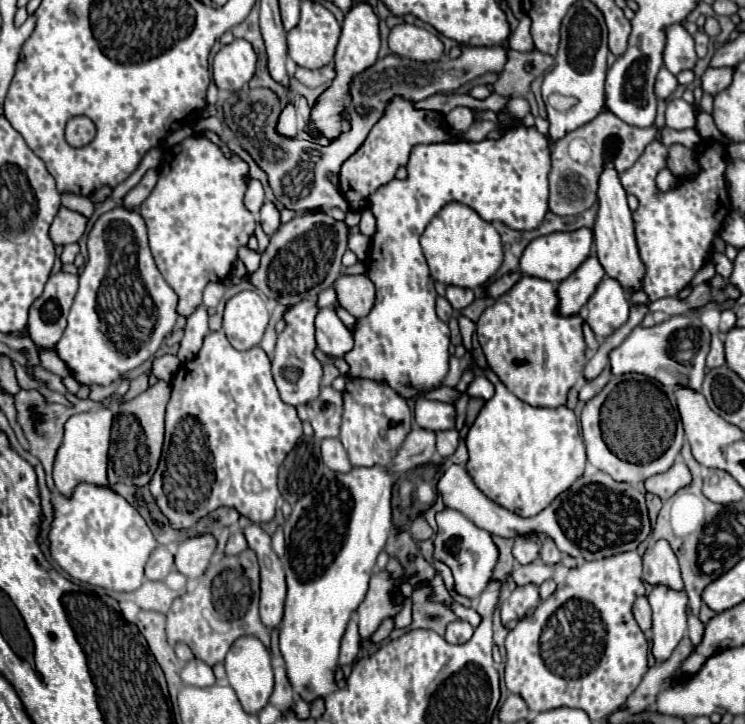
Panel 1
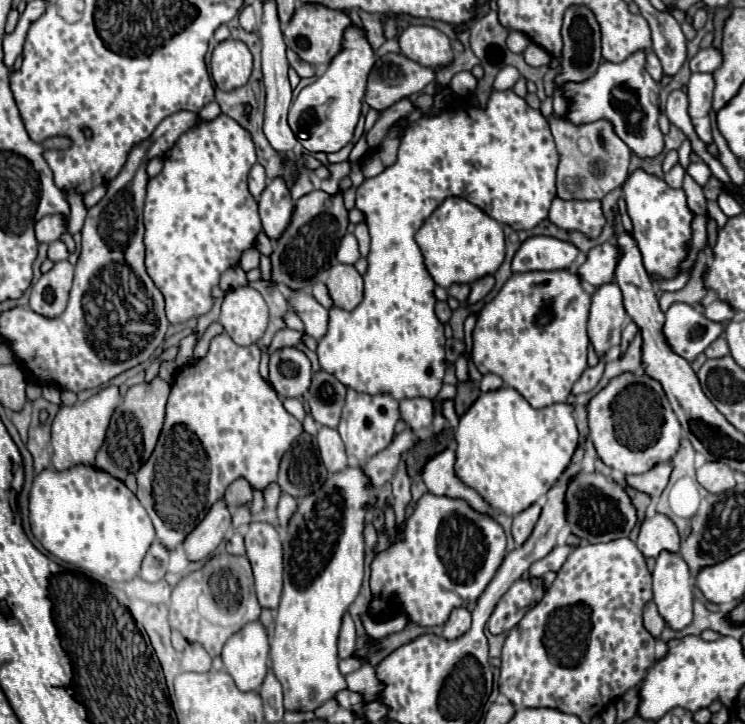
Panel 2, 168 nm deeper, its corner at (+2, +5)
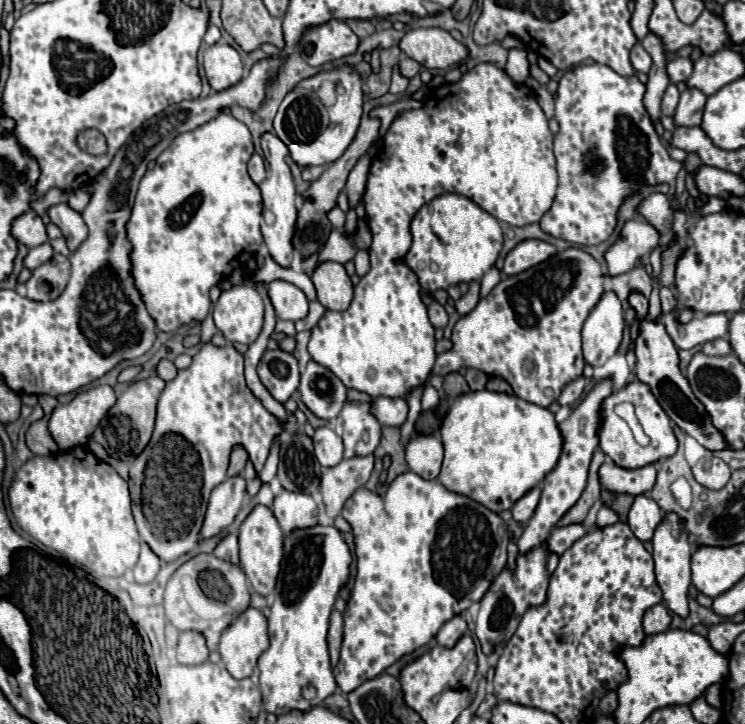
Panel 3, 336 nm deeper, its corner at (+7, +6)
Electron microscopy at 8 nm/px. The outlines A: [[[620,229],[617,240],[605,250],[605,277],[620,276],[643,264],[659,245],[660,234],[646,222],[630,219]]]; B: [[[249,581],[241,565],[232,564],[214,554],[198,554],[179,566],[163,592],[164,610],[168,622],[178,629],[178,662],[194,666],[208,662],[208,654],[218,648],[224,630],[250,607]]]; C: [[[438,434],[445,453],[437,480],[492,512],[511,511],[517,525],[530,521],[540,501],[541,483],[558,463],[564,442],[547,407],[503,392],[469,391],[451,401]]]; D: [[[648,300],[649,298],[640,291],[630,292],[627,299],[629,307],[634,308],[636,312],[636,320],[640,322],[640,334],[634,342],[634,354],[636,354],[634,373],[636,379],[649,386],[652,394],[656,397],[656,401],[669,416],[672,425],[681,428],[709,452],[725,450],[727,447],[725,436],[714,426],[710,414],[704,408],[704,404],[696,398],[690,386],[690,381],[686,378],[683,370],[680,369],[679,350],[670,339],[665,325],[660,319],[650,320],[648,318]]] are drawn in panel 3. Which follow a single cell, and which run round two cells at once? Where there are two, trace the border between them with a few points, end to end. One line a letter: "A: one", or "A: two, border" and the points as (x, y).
A: one
B: two, border (179, 633), (186, 630), (196, 631), (204, 639), (208, 650)
C: two, border (540, 485), (536, 485), (527, 491), (510, 508), (511, 510)
D: one

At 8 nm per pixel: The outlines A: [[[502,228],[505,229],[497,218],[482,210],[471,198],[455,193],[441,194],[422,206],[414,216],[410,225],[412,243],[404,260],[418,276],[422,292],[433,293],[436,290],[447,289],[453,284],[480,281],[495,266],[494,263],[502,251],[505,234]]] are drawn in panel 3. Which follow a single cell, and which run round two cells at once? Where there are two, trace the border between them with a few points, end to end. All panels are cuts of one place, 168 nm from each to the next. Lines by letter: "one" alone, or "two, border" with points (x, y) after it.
A: one

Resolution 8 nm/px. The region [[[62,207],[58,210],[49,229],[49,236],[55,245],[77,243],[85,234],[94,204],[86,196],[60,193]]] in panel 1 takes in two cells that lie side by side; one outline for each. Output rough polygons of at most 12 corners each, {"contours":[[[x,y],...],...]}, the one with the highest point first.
{"contours":[[[60,193],[62,207],[90,217],[94,204],[86,196]],[[60,207],[49,229],[55,245],[77,243],[89,217]]]}

